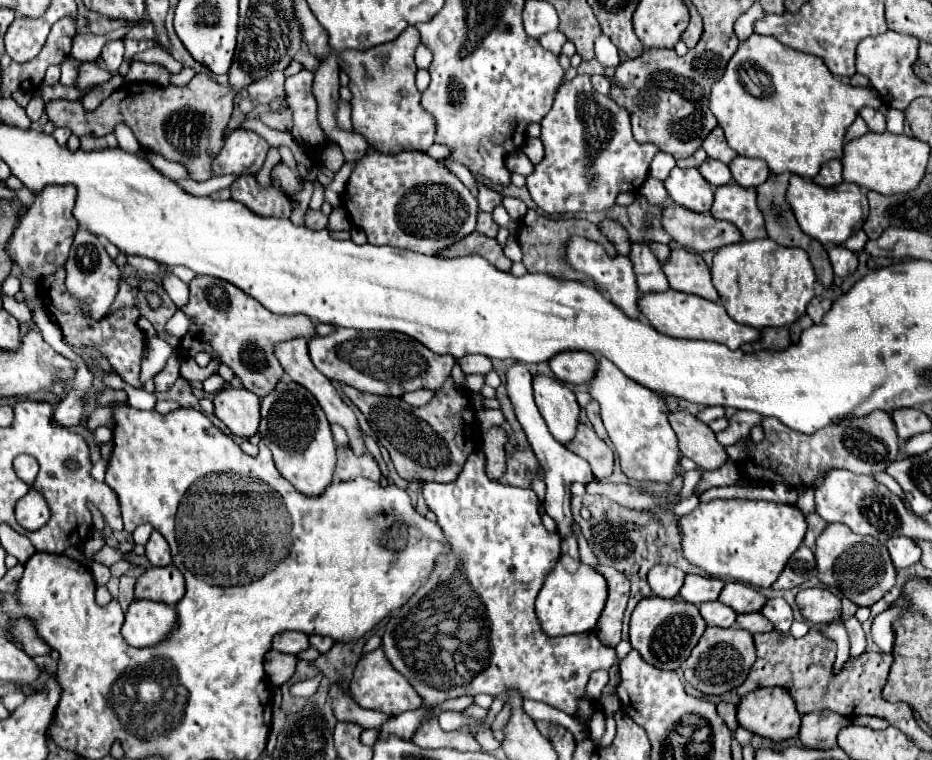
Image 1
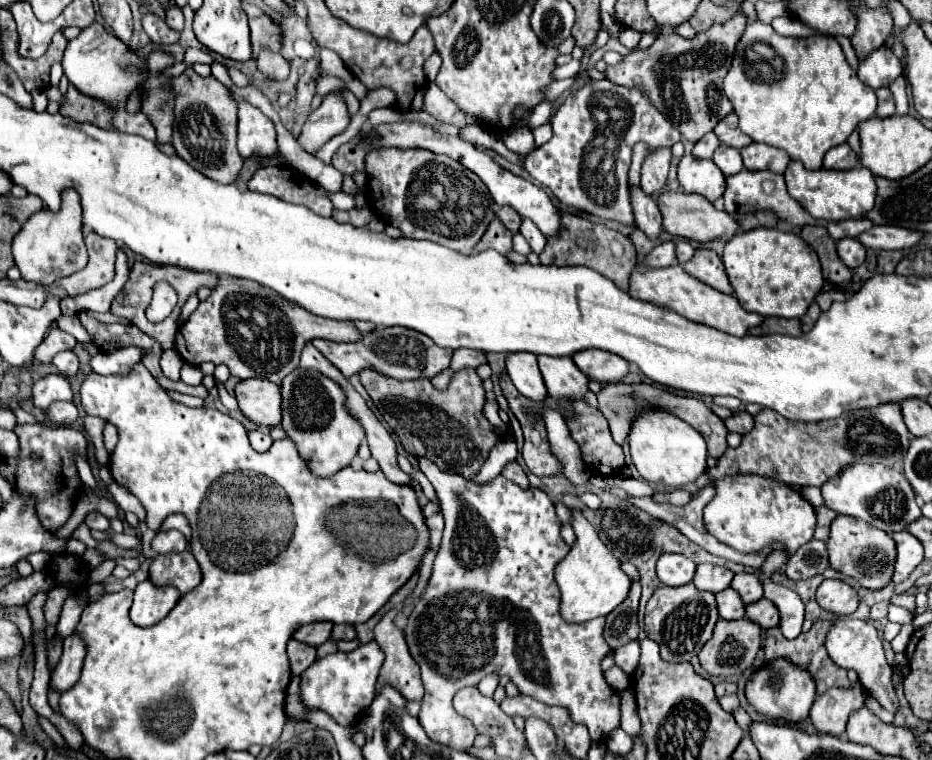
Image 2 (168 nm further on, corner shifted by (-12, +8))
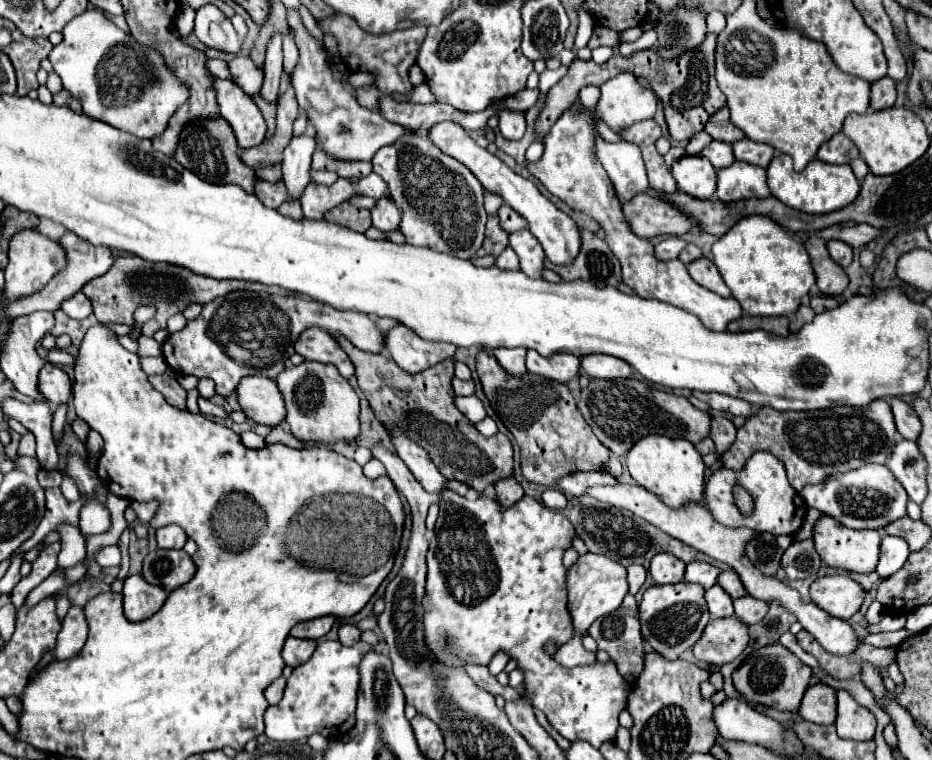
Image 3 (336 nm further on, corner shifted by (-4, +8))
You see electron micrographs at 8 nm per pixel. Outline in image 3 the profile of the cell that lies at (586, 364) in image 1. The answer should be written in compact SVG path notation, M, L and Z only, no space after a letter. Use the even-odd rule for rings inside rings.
M604 354L582 356L580 366L590 378L614 380L614 378L628 378L632 374L632 368L628 368L628 364L624 364L620 358L612 358Z

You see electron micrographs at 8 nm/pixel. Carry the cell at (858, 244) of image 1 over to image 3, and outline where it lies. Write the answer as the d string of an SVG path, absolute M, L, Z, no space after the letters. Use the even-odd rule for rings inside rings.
M734 162L730 168L718 170L718 200L736 202L748 198L768 198L766 170L752 164Z

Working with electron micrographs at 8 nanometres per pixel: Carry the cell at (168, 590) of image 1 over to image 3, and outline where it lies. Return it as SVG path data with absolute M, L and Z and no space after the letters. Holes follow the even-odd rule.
M154 550L144 558L142 576L166 592L172 592L192 580L196 566L192 558L182 550Z

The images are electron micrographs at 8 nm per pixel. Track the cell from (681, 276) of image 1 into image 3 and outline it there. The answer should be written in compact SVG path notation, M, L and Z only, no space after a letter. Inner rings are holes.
M702 256L700 260L690 262L690 264L688 264L688 272L690 272L692 280L696 280L700 286L704 286L704 288L708 288L708 290L712 290L712 292L716 292L716 294L720 294L720 296L724 296L724 298L730 296L730 290L728 290L728 286L724 284L724 280L722 280L718 268L716 268L714 262L708 260L706 256Z

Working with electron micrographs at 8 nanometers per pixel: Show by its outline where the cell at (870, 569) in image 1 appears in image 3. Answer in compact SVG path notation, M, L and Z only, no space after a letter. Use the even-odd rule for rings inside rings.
M822 516L814 526L814 544L820 558L828 566L848 572L858 572L858 574L874 572L880 556L880 540L882 536L878 530L852 530L842 526L838 520L832 520L832 516Z

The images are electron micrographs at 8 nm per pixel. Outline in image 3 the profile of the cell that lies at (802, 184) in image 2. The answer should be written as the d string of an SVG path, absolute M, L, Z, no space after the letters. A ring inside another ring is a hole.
M776 154L766 174L768 174L768 186L772 194L784 204L788 204L790 208L806 214L836 212L840 208L850 206L860 194L860 182L848 164L838 166L838 164L824 164L822 160L812 160L808 168L804 168L802 172L794 172L792 158L788 154Z

